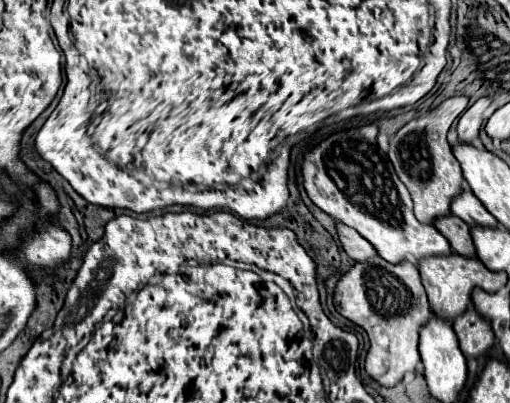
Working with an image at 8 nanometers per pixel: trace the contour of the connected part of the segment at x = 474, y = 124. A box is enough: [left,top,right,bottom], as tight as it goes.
[458,97,492,143]

